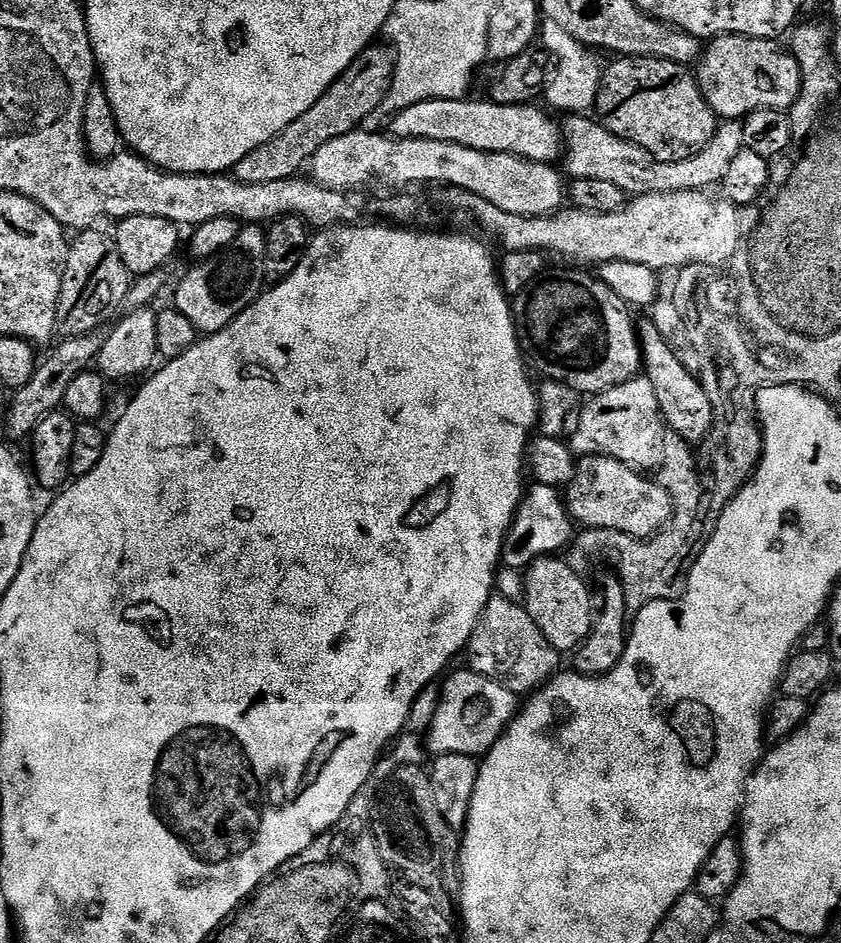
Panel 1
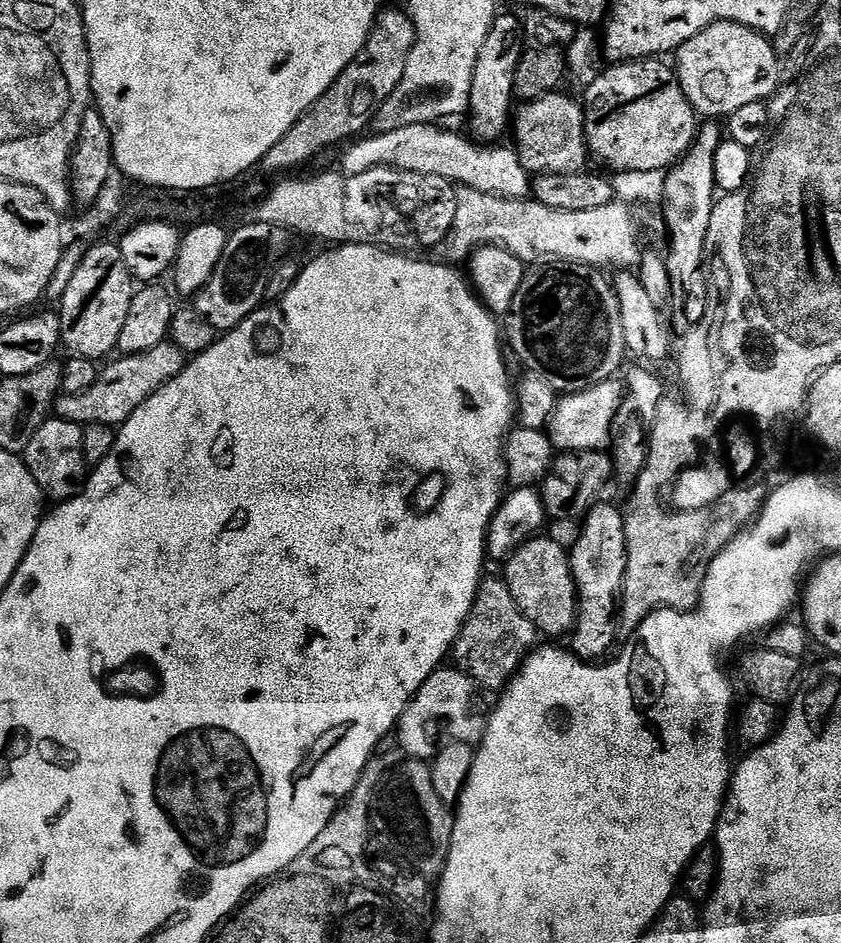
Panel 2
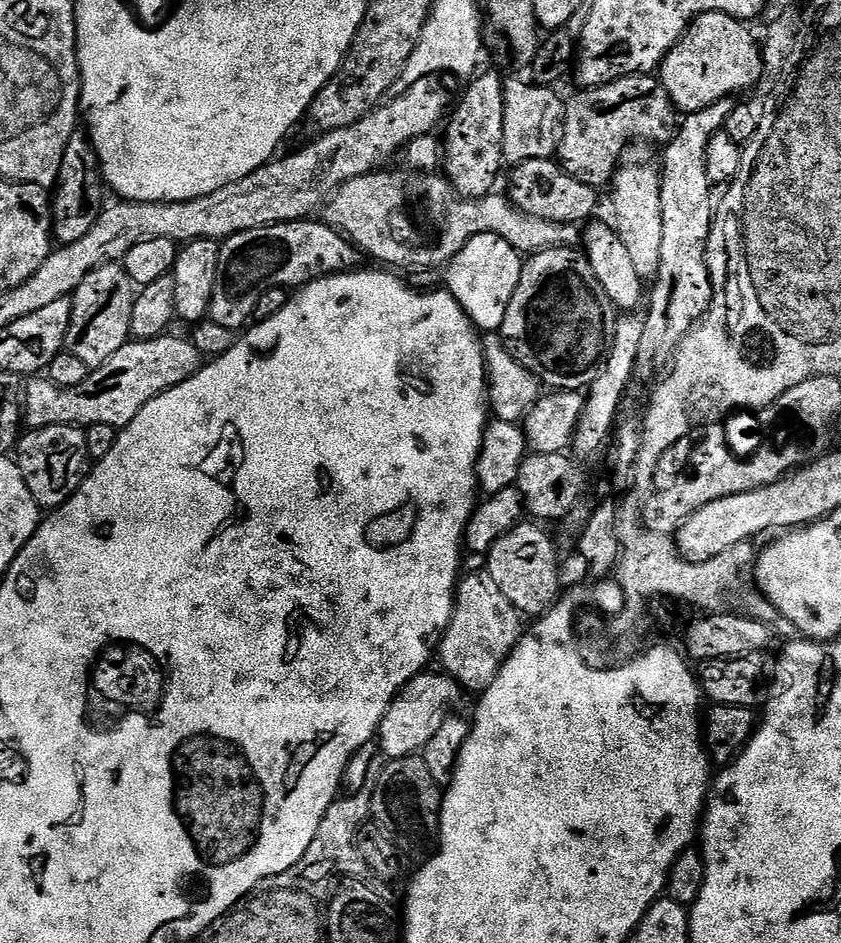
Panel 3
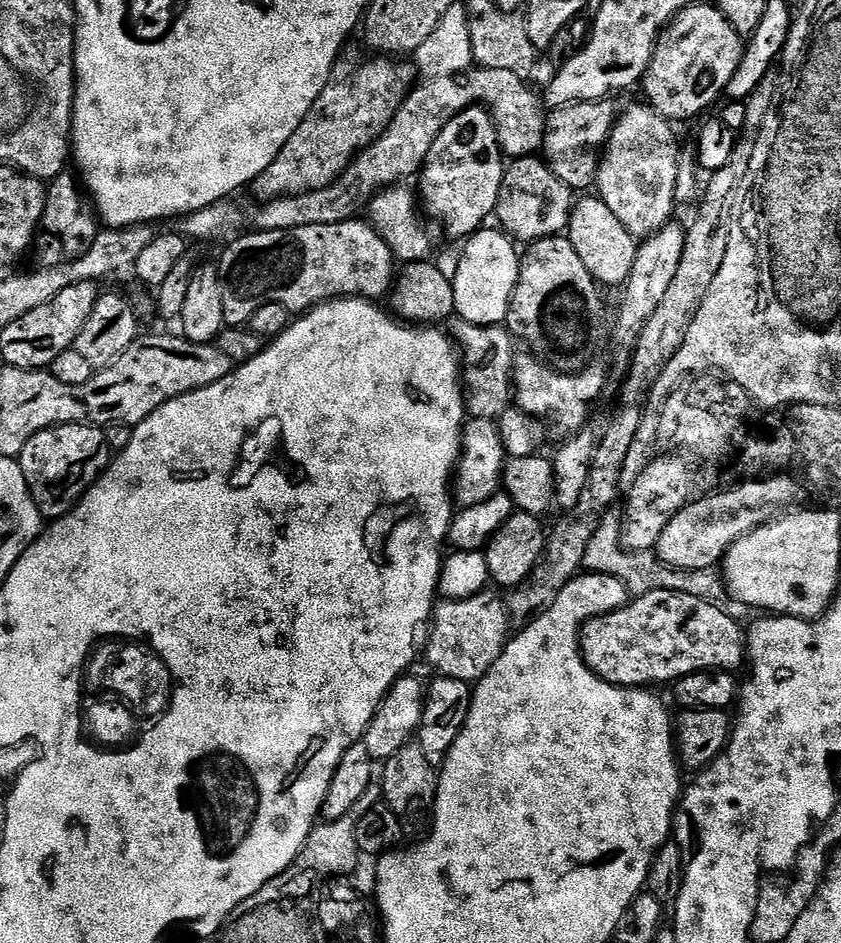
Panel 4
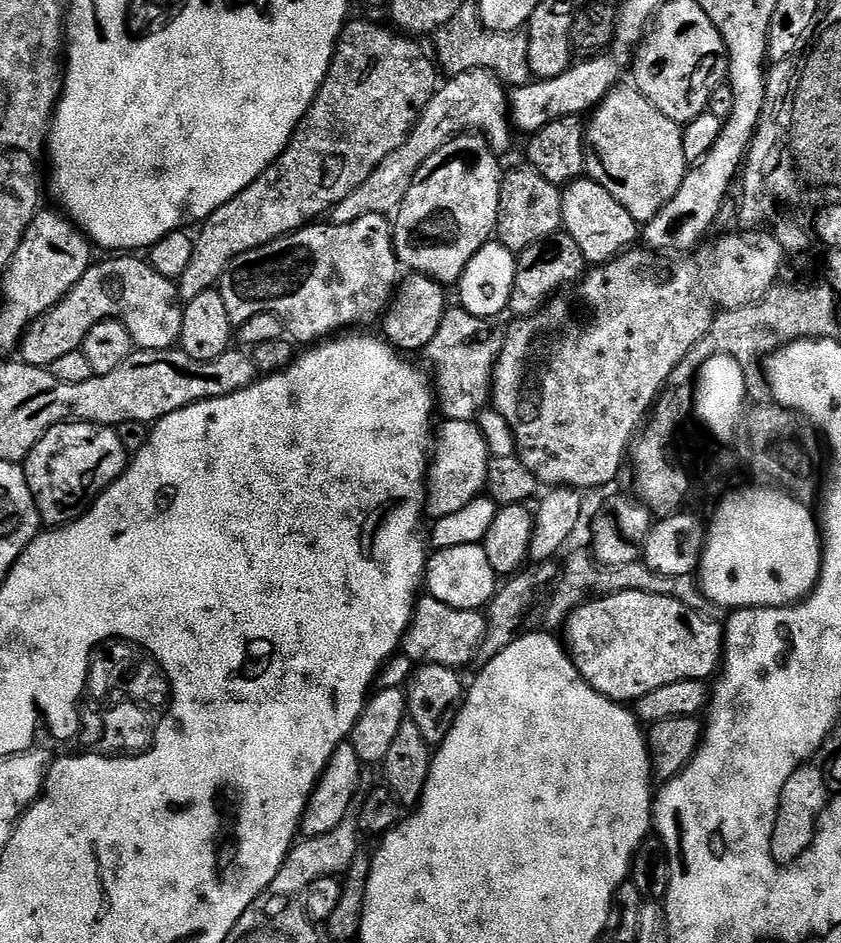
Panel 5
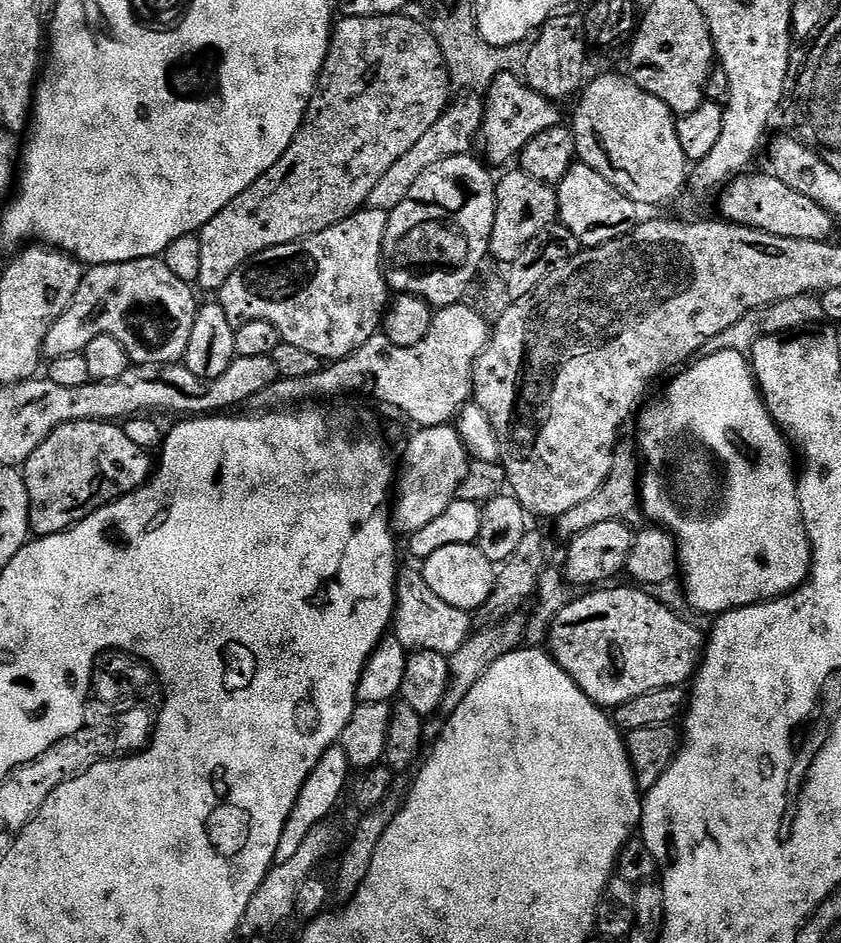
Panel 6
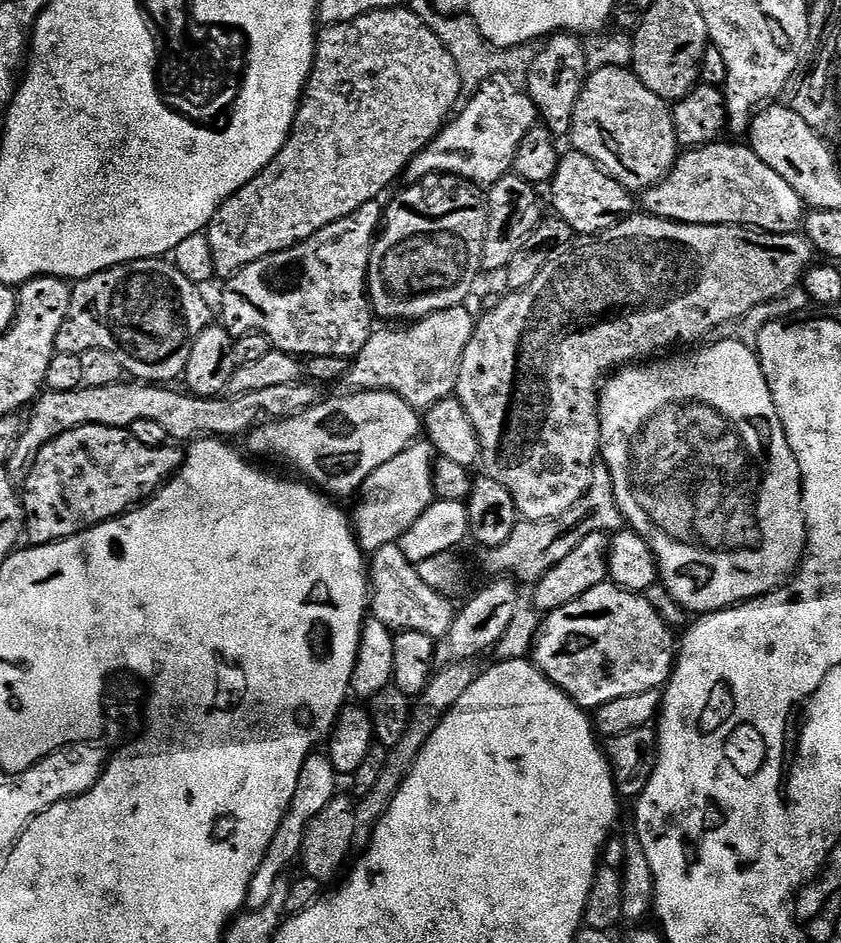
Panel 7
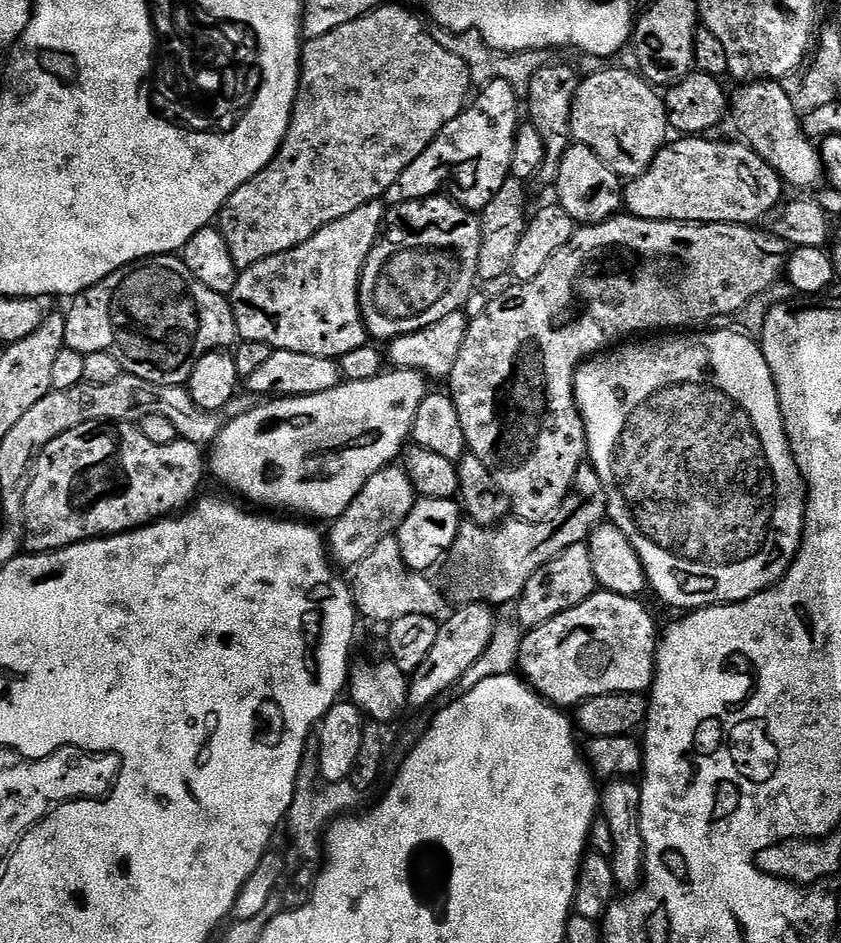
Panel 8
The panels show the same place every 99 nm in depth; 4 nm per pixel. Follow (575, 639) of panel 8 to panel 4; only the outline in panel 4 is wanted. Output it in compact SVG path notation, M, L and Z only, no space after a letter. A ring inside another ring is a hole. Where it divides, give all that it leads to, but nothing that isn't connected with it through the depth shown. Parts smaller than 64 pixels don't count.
M654 590L650 594L642 594L635 597L624 608L606 613L604 616L594 617L587 621L580 630L580 655L588 663L588 668L599 680L605 680L608 684L616 684L619 688L648 688L656 686L652 684L671 685L681 680L683 676L689 676L695 672L721 672L735 673L736 667L743 665L746 660L746 632L739 620L731 617L730 614L719 603L712 603L702 598L694 598L686 593L671 592L670 590Z

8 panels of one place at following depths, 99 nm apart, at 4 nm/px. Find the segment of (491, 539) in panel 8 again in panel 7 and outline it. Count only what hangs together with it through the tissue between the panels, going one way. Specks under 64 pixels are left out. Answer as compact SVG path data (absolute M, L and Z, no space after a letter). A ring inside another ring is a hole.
M603 462L597 463L592 470L592 483L588 485L588 493L566 514L555 516L552 520L525 520L521 519L520 525L514 534L502 546L483 549L479 554L484 568L489 572L489 577L508 577L517 582L529 580L535 582L548 573L551 568L558 566L578 542L590 538L590 534L602 532L615 534L625 527L626 521L622 510L616 501L616 492L612 485L612 478L608 468Z

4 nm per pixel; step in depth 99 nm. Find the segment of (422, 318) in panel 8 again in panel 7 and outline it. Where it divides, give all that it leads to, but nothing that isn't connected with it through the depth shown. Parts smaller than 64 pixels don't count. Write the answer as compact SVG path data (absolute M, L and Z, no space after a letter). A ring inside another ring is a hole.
M437 174L427 176L425 180L418 180L407 185L405 192L400 192L392 201L387 201L384 209L384 223L378 239L372 245L372 257L368 263L368 300L372 303L372 311L384 322L415 322L423 316L429 316L435 312L441 312L447 308L458 308L465 303L464 299L472 292L476 279L482 276L480 263L482 262L482 246L484 235L488 229L488 202L485 193L477 185L468 180L462 180L459 176Z

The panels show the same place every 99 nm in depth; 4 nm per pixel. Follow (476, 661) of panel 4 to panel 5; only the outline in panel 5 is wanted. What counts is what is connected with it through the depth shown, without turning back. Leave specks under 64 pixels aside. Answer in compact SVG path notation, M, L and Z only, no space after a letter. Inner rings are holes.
M424 594L416 601L416 610L412 614L412 623L408 625L408 631L404 633L402 652L405 652L405 654L413 660L413 665L416 666L422 664L437 664L438 666L464 670L464 667L466 667L472 659L475 661L477 657L479 657L480 648L484 645L487 629L488 622L483 611L454 609L454 607L438 601L432 595Z

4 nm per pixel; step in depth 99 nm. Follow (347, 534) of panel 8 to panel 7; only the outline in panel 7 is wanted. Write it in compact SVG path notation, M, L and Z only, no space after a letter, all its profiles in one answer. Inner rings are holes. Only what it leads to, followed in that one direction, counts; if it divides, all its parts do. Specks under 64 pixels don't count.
M413 442L409 448L402 450L390 462L378 466L370 478L366 478L364 487L359 489L360 505L354 512L354 531L365 553L371 554L382 546L400 541L422 518L425 510L432 505L436 495L436 486L432 481L434 465L438 459L438 452L431 443Z

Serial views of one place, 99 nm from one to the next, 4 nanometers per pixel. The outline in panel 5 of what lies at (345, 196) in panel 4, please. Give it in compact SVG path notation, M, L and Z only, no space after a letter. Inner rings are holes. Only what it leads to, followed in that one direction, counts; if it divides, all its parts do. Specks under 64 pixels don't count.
M470 70L445 81L445 84L443 81L437 87L404 145L382 161L378 170L374 170L374 174L370 174L370 178L366 178L366 182L354 190L354 194L332 209L331 223L354 222L354 218L366 218L366 214L388 216L395 213L416 181L422 162L426 162L430 154L434 154L454 136L473 132L483 136L488 147L497 154L511 150L514 125L510 115L510 96L504 81L486 70Z

